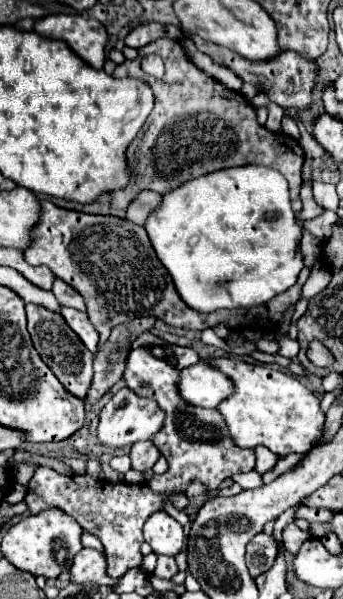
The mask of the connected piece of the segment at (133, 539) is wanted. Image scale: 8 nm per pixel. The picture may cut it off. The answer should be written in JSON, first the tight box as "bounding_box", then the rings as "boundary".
{"bounding_box":[24,466,166,578],"boundary":[[[40,466],[34,474],[34,478],[28,484],[28,492],[24,496],[24,502],[28,506],[30,514],[38,514],[40,510],[46,510],[50,506],[62,508],[66,514],[70,514],[86,532],[100,538],[104,544],[106,560],[108,560],[108,576],[120,578],[126,574],[126,570],[134,568],[142,560],[142,526],[146,518],[162,510],[162,502],[166,498],[154,494],[146,484],[110,484],[102,478],[90,478],[84,476],[62,476],[52,468]]]}

